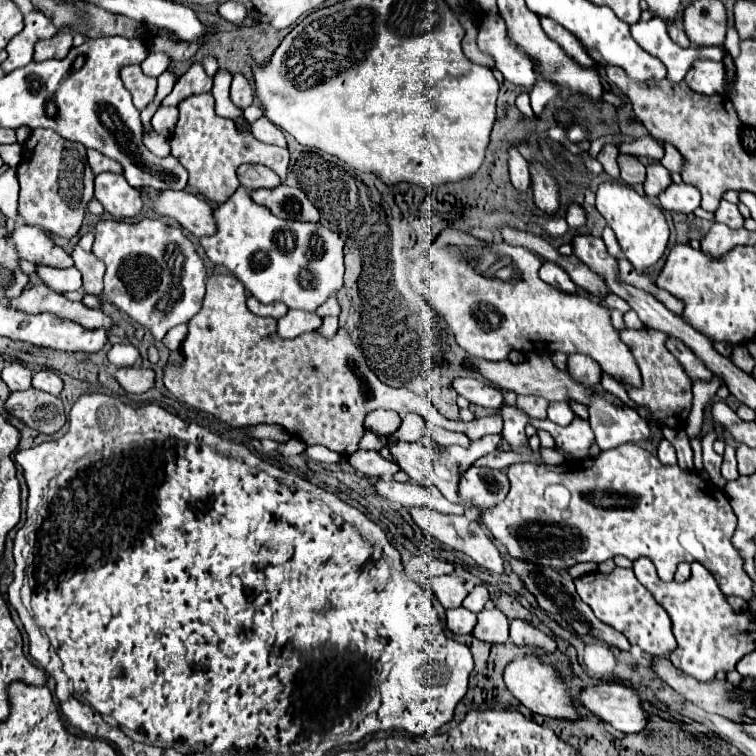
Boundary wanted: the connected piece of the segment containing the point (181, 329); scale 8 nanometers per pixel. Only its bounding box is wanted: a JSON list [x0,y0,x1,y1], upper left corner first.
[164,324,186,350]

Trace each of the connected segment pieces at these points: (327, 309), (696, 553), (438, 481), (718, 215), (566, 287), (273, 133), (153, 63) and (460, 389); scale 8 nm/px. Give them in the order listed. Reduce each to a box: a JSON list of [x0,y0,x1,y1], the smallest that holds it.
[[316,296,340,316],[482,442,754,602],[386,434,502,504],[714,200,744,228],[540,262,576,292],[252,116,286,148],[140,52,170,76],[452,378,502,408]]

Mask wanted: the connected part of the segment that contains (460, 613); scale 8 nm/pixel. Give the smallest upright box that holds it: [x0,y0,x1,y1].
[446,608,476,634]

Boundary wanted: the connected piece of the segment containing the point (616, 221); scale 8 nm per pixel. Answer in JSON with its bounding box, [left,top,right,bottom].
[596,180,670,272]

